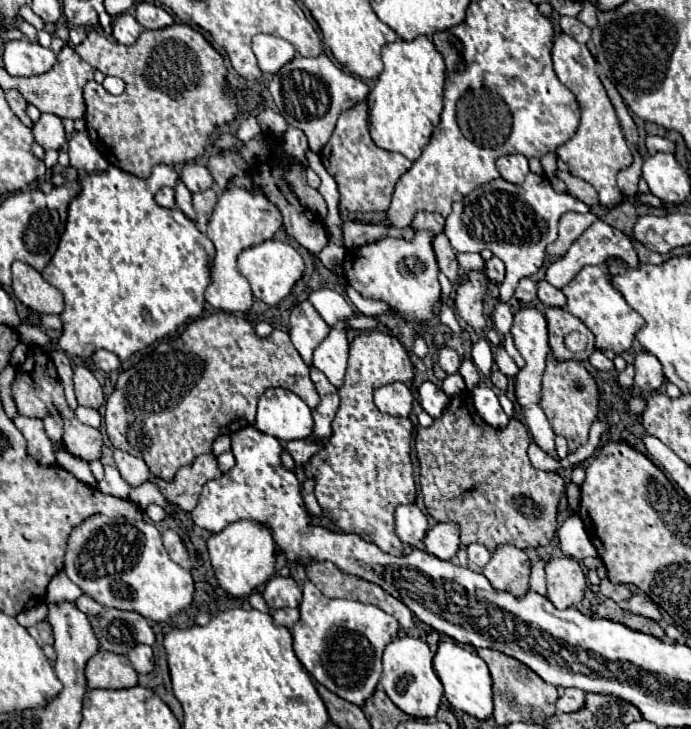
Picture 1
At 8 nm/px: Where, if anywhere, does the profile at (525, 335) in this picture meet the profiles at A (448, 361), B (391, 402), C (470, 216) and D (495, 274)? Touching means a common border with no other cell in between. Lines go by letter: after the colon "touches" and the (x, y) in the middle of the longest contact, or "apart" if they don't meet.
A: apart
B: apart
C: touches (513, 341)
D: apart

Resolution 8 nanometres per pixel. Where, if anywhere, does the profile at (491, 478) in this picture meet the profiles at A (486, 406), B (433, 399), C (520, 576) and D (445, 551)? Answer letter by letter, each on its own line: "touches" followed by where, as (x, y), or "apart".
A: touches (482, 418)
B: touches (443, 411)
C: touches (510, 545)
D: touches (456, 525)

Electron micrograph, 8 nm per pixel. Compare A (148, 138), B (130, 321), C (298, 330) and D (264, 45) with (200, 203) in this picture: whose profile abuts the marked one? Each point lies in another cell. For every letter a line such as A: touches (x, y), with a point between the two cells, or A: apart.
A: apart
B: touches (198, 228)
C: apart
D: apart

